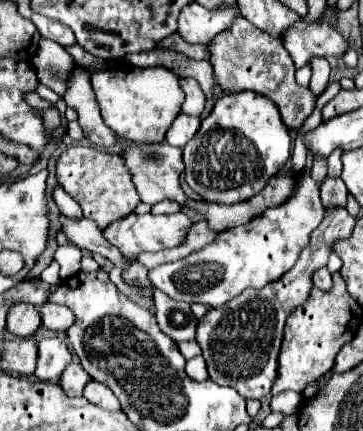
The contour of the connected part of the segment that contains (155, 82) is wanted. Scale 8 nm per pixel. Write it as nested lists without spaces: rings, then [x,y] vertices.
[[[118,66],[92,72],[92,90],[102,118],[120,138],[132,142],[162,142],[172,120],[180,114],[184,92],[174,72],[164,66]]]

